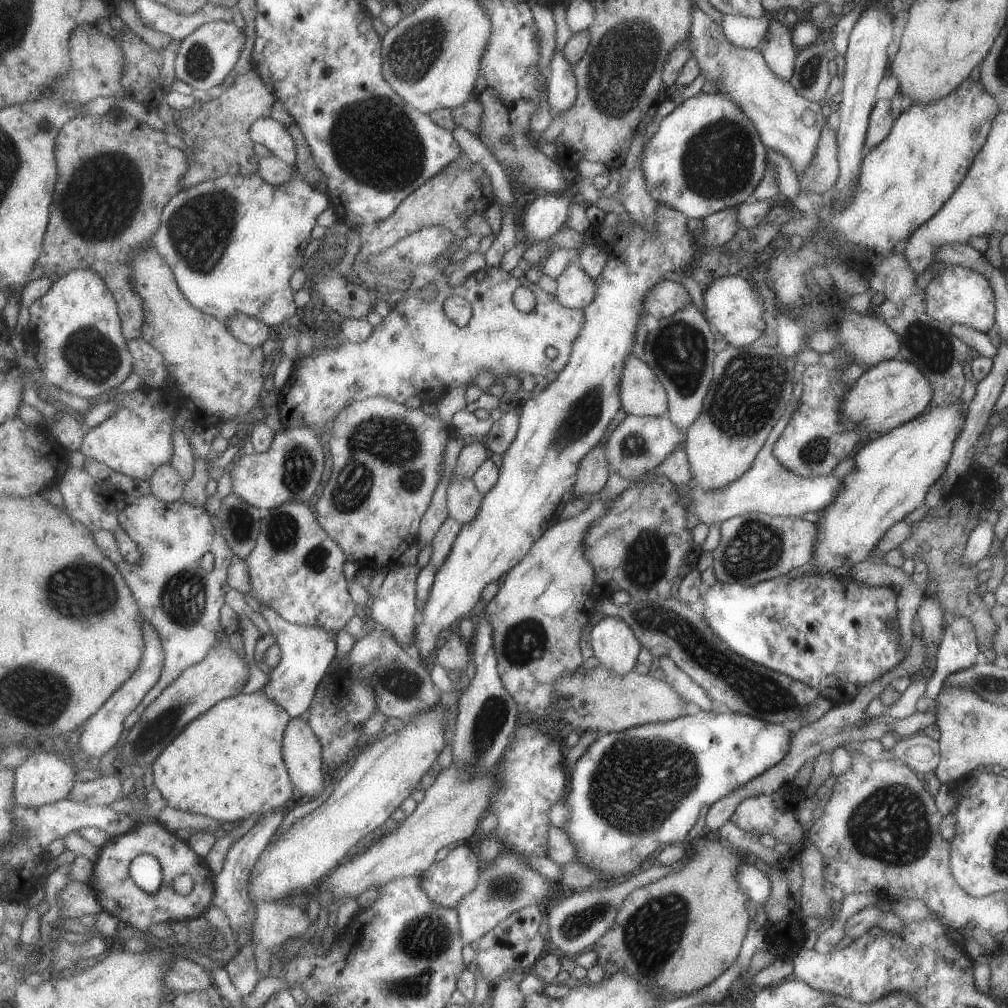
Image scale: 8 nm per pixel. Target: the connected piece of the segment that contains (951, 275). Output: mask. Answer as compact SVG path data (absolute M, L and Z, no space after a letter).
M947 265L926 289L925 310L930 319L935 319L948 327L965 325L980 333L988 333L995 325L995 292L987 277L981 273L959 265Z

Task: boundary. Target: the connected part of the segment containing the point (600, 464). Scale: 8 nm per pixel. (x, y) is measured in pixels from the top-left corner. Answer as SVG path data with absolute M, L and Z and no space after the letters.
M605 446L595 449L583 458L579 465L579 482L576 486L577 498L580 494L600 493L608 482L612 470L606 457Z

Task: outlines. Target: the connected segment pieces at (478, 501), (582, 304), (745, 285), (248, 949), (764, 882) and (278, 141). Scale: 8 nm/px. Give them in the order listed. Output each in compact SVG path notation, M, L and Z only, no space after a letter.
M454 474L449 491L451 516L463 526L475 522L483 510L485 495L479 490L474 479L462 479Z
M576 261L557 281L556 296L566 307L583 310L596 297L595 280L589 278Z
M747 274L727 275L714 280L714 283L703 294L707 322L718 329L729 345L734 347L755 346L764 334L767 327L763 318L764 308L760 306L756 298L755 288L754 282Z
M255 938L239 950L238 956L226 965L233 983L244 997L251 996L259 988L261 973L257 964L255 954Z
M743 863L740 866L737 880L748 899L752 900L758 907L764 906L771 896L769 876L758 863Z
M273 117L264 118L253 125L251 136L254 142L264 144L280 159L297 166L299 162L298 146L289 128Z

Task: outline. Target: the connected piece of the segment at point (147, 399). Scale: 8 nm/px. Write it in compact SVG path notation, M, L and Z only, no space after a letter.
M144 386L136 392L120 393L115 398L119 405L117 411L101 426L85 434L80 454L101 461L118 473L149 482L163 465L173 463L176 455L176 406L172 400L168 400L168 405L164 400L160 402L160 390L152 390L152 396L149 391Z

